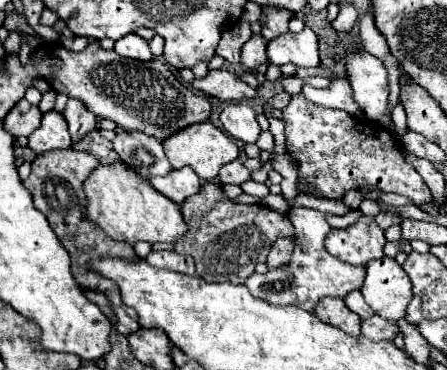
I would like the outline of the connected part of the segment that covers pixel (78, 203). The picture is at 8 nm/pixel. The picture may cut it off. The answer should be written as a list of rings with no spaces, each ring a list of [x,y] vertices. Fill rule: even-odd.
[[[66,148],[66,150],[50,150],[50,152],[44,152],[44,154],[38,154],[36,160],[32,162],[32,172],[28,176],[28,180],[24,182],[24,186],[30,190],[32,198],[34,198],[34,206],[46,216],[46,220],[50,222],[52,230],[56,232],[56,236],[60,238],[60,242],[70,258],[72,258],[72,274],[74,278],[78,280],[78,284],[84,288],[84,290],[96,290],[96,292],[102,292],[108,300],[110,300],[110,306],[114,310],[114,316],[116,316],[116,322],[114,322],[114,330],[128,336],[132,332],[136,332],[140,328],[138,324],[138,314],[124,306],[122,300],[120,300],[120,290],[118,286],[112,282],[112,280],[106,280],[102,278],[100,274],[94,274],[88,270],[88,260],[92,258],[116,258],[116,256],[122,256],[122,258],[134,258],[134,250],[130,244],[126,242],[118,242],[118,240],[112,240],[98,224],[90,222],[86,216],[84,216],[84,204],[86,204],[86,196],[84,196],[84,190],[82,190],[82,182],[88,178],[88,174],[98,166],[100,162],[88,154],[88,152],[78,152],[74,148]]]

